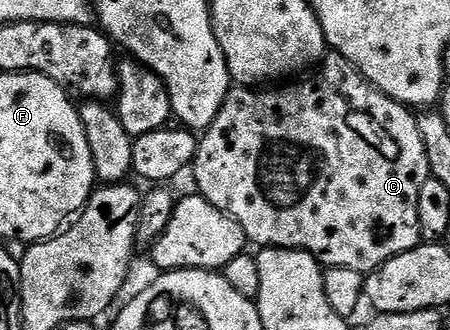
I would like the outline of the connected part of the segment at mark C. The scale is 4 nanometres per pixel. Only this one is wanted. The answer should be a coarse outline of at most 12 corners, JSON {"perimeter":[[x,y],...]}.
{"perimeter":[[345,57],[232,86],[198,194],[256,248],[418,247],[419,121]]}

